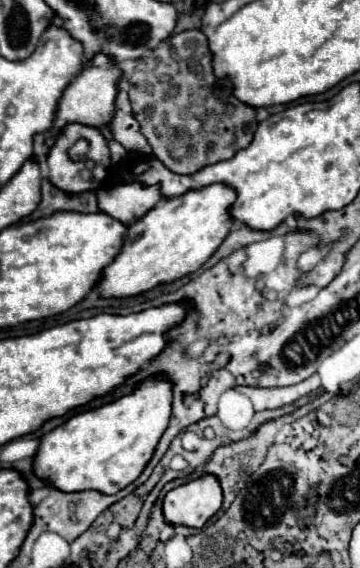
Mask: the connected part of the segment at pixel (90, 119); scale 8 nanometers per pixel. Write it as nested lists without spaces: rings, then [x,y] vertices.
[[[103,54],[95,56],[87,64],[87,68],[75,80],[71,80],[71,84],[63,92],[55,114],[55,134],[61,132],[61,128],[71,122],[103,128],[103,124],[107,124],[107,116],[111,116],[111,104],[115,104],[115,88],[119,78],[121,78],[121,70],[115,66],[111,58]]]

